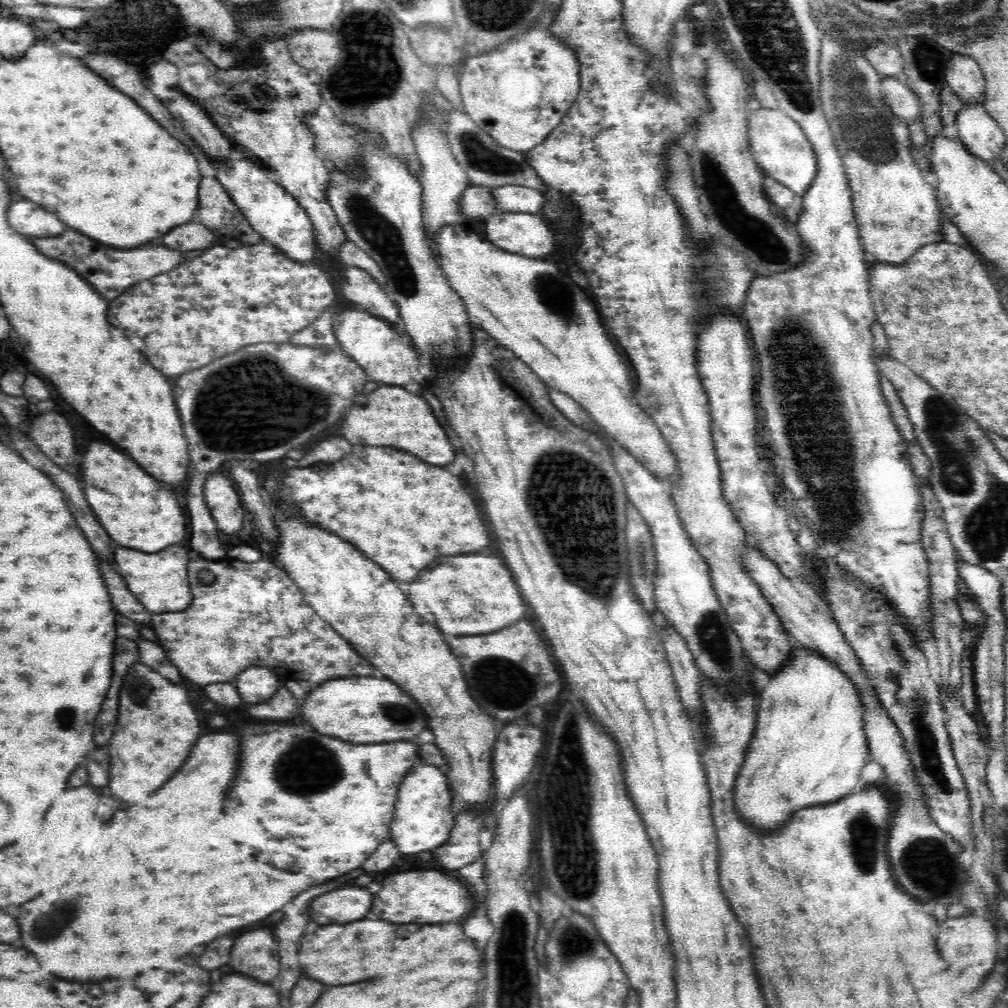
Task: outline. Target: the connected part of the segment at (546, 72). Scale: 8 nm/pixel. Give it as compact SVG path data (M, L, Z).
M546 10L534 28L520 32L506 48L482 52L462 62L459 90L463 108L498 145L524 154L537 147L562 123L580 92L576 52L550 32L556 12Z

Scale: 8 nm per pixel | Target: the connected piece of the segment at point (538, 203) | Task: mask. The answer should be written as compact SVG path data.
M518 185L494 187L493 199L501 212L541 212L546 204L545 195L539 190Z

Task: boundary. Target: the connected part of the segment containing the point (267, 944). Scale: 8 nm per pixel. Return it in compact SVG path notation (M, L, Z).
M266 928L252 930L234 940L230 966L236 972L270 983L278 977L279 956L274 934Z

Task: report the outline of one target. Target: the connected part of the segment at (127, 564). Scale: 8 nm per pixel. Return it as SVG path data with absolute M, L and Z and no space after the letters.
M170 546L156 554L144 554L132 548L116 550L116 566L120 568L122 578L126 580L130 592L134 593L139 603L151 613L184 610L192 604L193 596L188 584L188 564L190 564L190 550L182 546Z

